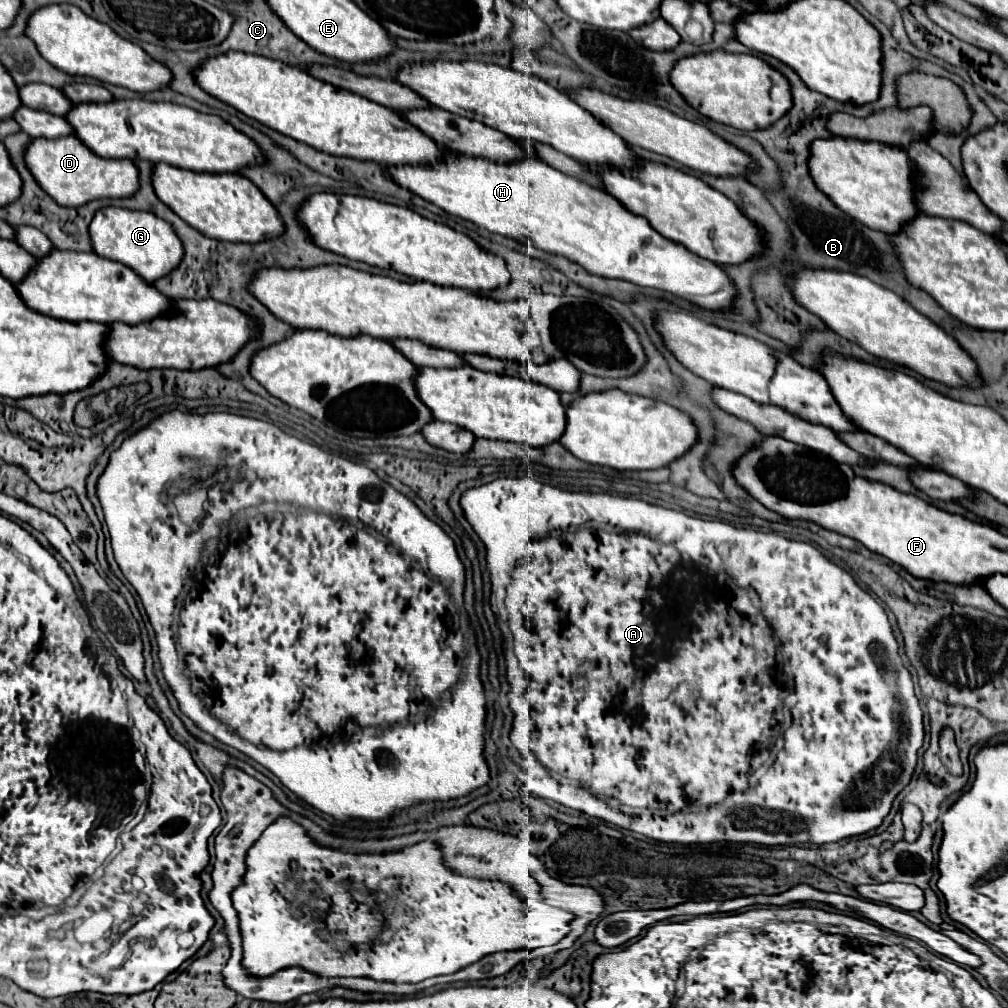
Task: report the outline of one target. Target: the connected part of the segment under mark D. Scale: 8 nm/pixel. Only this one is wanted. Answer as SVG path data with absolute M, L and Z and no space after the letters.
M75 136L65 138L35 138L25 148L23 160L27 170L35 176L37 184L57 202L67 208L77 208L97 198L127 198L137 192L139 178L131 160L99 158L87 150Z

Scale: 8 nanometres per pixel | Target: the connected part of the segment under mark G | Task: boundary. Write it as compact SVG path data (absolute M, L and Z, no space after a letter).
M105 206L99 212L95 212L89 224L89 236L93 252L97 256L131 266L145 282L155 282L167 276L181 262L183 256L181 240L173 232L171 224L167 224L165 220L157 218L151 212L135 212L135 210Z

